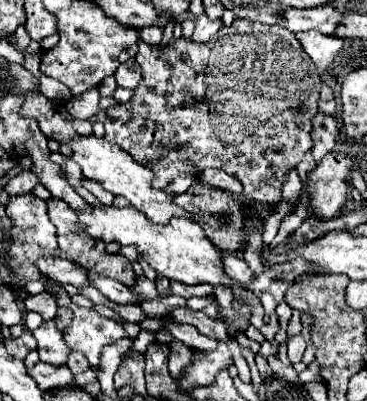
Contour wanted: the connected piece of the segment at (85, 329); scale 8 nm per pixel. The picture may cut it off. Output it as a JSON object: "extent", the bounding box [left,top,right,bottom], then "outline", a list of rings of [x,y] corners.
{"extent":[65,309,141,367],"outline":[[[81,309],[81,313],[73,313],[73,315],[75,319],[65,333],[65,343],[71,349],[81,351],[93,367],[97,367],[99,363],[99,353],[103,345],[113,343],[121,337],[137,337],[137,333],[141,331],[137,323],[125,323],[123,327],[117,325],[113,319],[101,317],[93,309],[91,311]]]}

